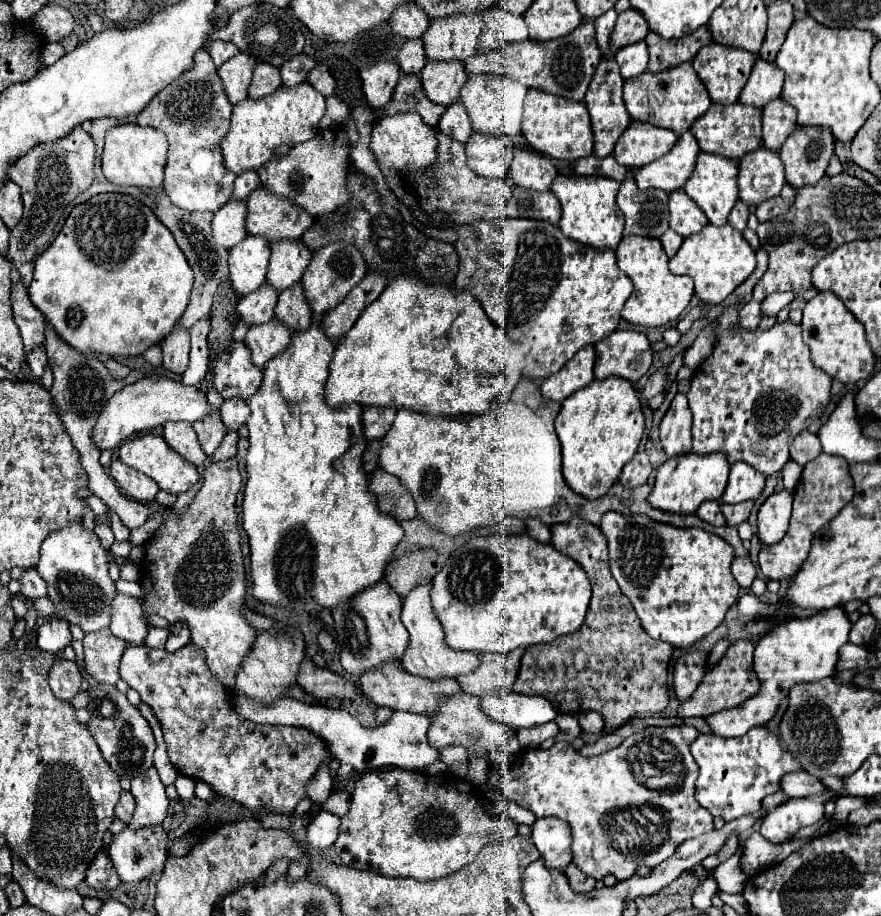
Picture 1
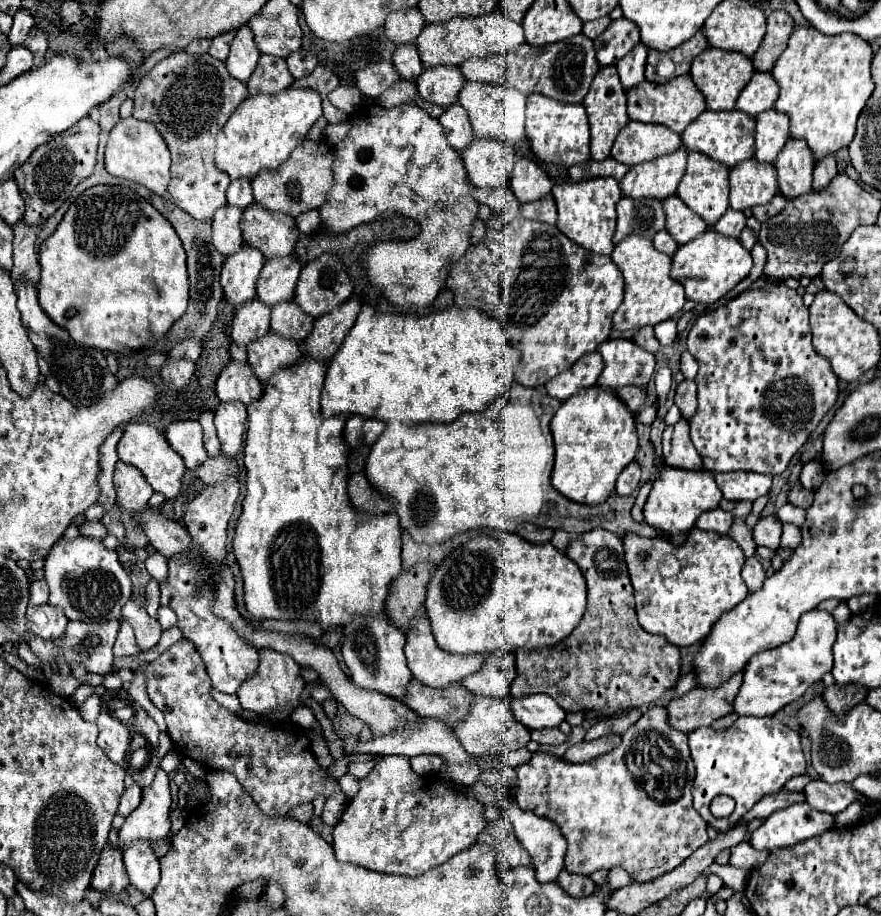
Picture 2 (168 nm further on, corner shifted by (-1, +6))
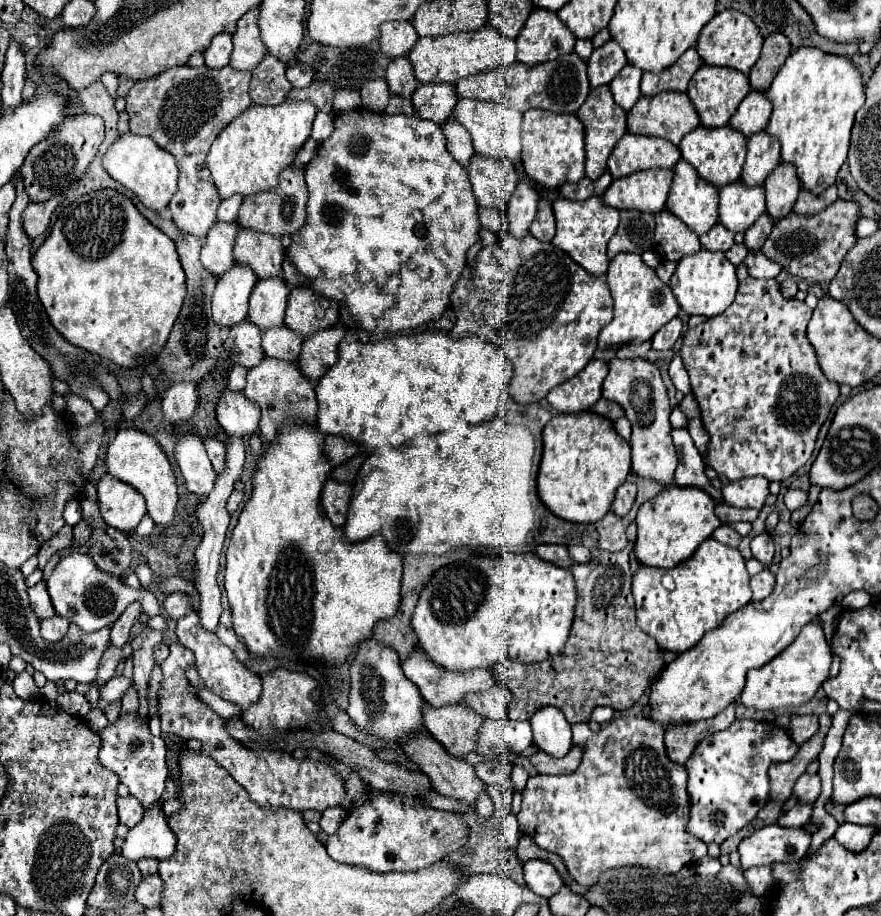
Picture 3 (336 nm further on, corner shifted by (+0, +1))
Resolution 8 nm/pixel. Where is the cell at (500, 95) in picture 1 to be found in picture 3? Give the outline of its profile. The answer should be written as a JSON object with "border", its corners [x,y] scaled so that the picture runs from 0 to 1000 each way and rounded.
{"border":[[[521,107],[514,120],[514,129],[532,142],[541,168],[555,172],[578,172],[582,177],[591,175],[591,131],[594,131],[591,122],[555,109]]]}

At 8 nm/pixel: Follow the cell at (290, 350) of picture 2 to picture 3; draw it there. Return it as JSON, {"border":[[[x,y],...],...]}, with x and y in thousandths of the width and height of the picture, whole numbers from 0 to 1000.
{"border":[[[301,389],[296,393],[296,397],[292,397],[289,402],[285,402],[280,406],[280,421],[278,421],[276,430],[283,432],[283,437],[287,437],[289,441],[296,443],[294,469],[301,476],[301,480],[310,480],[314,476],[314,469],[326,454],[344,459],[344,461],[358,461],[358,452],[360,452],[358,426],[351,419],[351,415],[342,408],[342,404],[335,395]]]}

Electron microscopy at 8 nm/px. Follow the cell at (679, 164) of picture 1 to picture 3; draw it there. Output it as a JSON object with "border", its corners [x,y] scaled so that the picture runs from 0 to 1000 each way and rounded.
{"border":[[[762,183],[725,186],[709,194],[700,194],[684,212],[684,221],[700,229],[748,231],[755,227],[759,205],[764,201]]]}

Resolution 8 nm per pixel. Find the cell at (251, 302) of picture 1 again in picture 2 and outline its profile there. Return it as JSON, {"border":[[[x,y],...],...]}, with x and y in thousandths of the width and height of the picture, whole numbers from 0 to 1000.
{"border":[[[286,326],[268,337],[261,364],[268,377],[281,379],[288,370],[297,370],[297,366],[302,366],[304,361],[306,361],[306,335],[302,335],[293,326]]]}

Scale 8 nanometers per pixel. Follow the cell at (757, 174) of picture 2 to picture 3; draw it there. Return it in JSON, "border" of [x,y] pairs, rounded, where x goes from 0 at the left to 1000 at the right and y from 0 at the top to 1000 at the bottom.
{"border":[[[843,199],[825,201],[816,207],[816,242],[832,251],[846,253],[868,231],[868,205],[846,203]]]}

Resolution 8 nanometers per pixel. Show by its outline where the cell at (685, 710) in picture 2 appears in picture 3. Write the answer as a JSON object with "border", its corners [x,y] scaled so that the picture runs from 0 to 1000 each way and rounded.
{"border":[[[830,766],[821,777],[816,777],[812,784],[793,786],[793,788],[773,788],[764,790],[755,797],[755,812],[757,821],[764,832],[778,834],[789,814],[800,806],[816,797],[827,795],[834,788],[834,771],[837,766]]]}

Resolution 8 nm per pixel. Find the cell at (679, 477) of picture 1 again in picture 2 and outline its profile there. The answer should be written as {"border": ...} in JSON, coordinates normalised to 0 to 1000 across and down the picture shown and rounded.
{"border":[[[754,512],[751,519],[742,525],[736,547],[731,551],[731,569],[747,578],[763,595],[776,593],[781,580],[790,573],[795,560],[813,556],[820,547],[820,536],[815,534],[810,519],[806,514],[776,514],[776,512]]]}

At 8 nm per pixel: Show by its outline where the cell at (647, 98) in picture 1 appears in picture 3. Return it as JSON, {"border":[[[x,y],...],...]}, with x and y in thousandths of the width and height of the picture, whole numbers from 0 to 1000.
{"border":[[[748,100],[743,105],[728,105],[721,111],[721,116],[712,122],[712,142],[716,146],[748,148],[748,151],[764,155],[766,159],[773,155],[773,151],[780,144],[784,144],[793,135],[796,135],[793,124],[778,100]]]}

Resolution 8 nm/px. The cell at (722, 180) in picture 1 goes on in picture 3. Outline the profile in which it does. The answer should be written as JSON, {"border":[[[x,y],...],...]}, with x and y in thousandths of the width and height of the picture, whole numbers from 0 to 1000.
{"border":[[[773,175],[766,183],[766,197],[757,216],[757,229],[771,236],[793,258],[814,245],[816,207],[791,192],[791,186]]]}

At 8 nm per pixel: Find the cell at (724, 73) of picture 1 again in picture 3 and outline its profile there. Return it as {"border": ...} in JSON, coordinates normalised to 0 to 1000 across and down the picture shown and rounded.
{"border":[[[798,70],[789,83],[782,90],[782,107],[789,114],[796,135],[812,140],[812,138],[823,138],[827,133],[827,129],[832,127],[832,122],[837,120],[839,111],[846,107],[846,103],[852,98],[850,85],[832,74],[818,74],[818,72],[807,72],[807,70]]]}

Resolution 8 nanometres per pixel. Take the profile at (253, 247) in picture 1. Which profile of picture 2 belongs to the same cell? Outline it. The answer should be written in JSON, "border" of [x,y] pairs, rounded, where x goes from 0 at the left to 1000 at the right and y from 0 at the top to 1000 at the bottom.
{"border":[[[277,267],[270,276],[257,281],[250,298],[250,313],[261,333],[272,335],[275,331],[291,324],[291,307],[297,289],[300,278],[281,267]]]}

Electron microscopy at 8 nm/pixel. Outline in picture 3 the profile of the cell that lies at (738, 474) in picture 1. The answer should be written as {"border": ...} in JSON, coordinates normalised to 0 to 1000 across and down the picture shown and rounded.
{"border":[[[866,520],[823,526],[818,531],[818,541],[821,541],[821,548],[827,552],[864,557],[868,544],[873,541],[873,526]]]}

